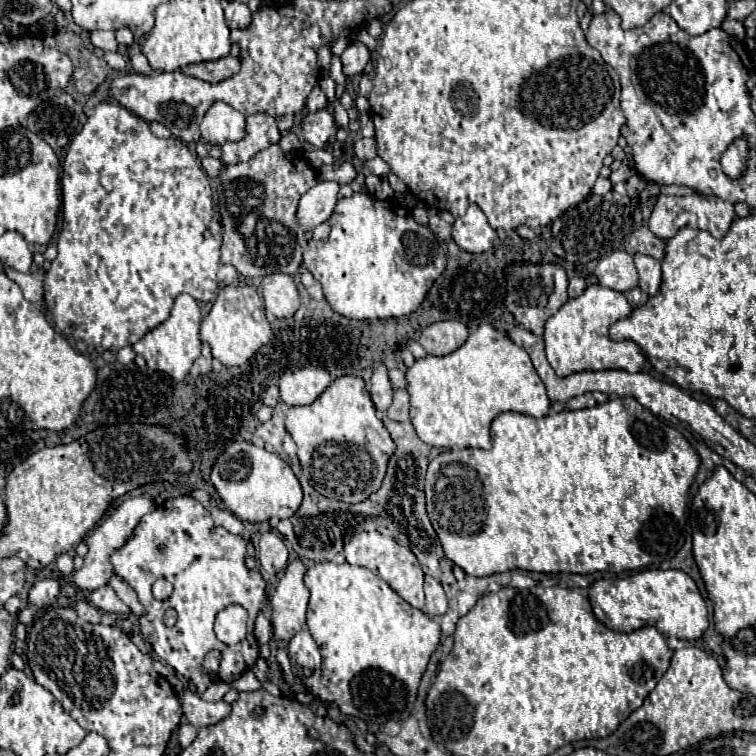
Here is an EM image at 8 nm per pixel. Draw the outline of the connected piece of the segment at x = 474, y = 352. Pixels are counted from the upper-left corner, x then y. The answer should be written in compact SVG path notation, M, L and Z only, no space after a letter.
M480 325L462 347L444 357L426 355L416 359L412 367L406 369L406 391L410 395L410 421L416 435L430 447L478 447L491 449L490 427L492 419L502 411L518 411L530 417L548 415L550 401L540 377L532 369L528 353L506 339L504 333L496 331L492 325Z

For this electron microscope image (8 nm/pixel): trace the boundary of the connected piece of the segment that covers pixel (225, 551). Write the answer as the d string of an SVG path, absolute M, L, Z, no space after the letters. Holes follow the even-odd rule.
M180 495L160 505L158 511L146 515L124 549L112 555L114 573L126 579L146 607L146 615L140 617L140 633L164 663L198 687L198 693L212 681L232 681L232 677L250 669L258 659L258 643L252 629L262 607L264 581L258 571L246 569L244 553L246 543L242 537L228 533L224 527L216 527L210 511L192 495ZM158 575L164 575L174 585L174 593L166 601L156 601L150 591ZM228 605L242 605L248 611L248 617L252 617L248 619L248 637L236 645L224 645L212 631L216 613ZM166 609L176 609L178 613L178 621L172 629L162 623ZM210 651L222 653L220 673L216 677L200 673L202 659Z

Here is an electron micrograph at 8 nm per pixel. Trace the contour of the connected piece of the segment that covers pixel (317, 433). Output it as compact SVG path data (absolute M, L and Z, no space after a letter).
M352 375L338 377L312 405L288 407L286 429L298 447L298 459L304 475L310 479L312 487L320 495L344 503L360 503L366 497L370 497L376 489L380 489L386 473L386 463L394 453L396 445L388 435L386 427L382 425L382 421L376 417L376 409L360 377L352 377Z

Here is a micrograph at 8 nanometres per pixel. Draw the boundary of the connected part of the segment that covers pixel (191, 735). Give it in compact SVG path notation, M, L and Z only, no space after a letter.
M190 723L180 725L180 729L178 729L178 741L180 741L182 747L188 747L196 739L197 735L198 727L194 727Z

